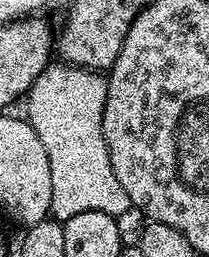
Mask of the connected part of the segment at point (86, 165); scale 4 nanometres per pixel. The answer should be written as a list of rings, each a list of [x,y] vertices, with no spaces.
[[[60,60],[44,69],[26,95],[27,122],[41,138],[49,157],[53,185],[50,214],[61,224],[70,220],[70,216],[78,216],[78,212],[106,212],[121,216],[130,210],[126,192],[122,184],[118,184],[118,176],[114,176],[106,136],[102,132],[107,95],[108,80],[103,73]]]

